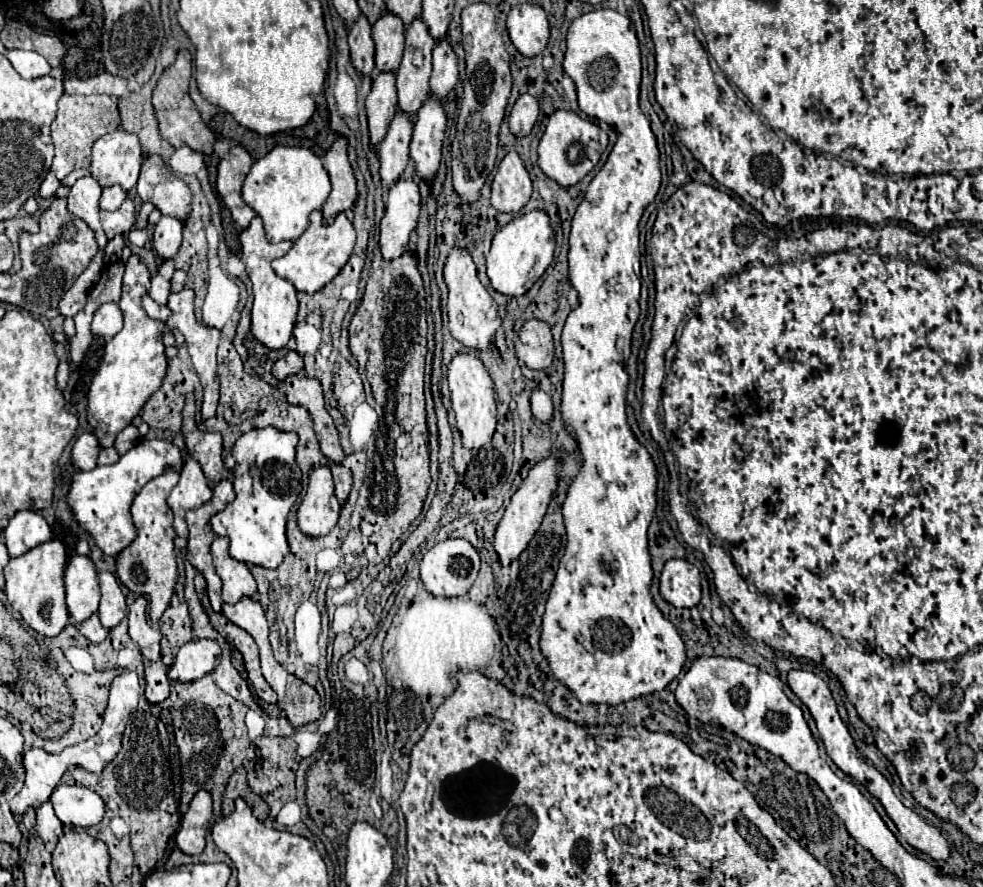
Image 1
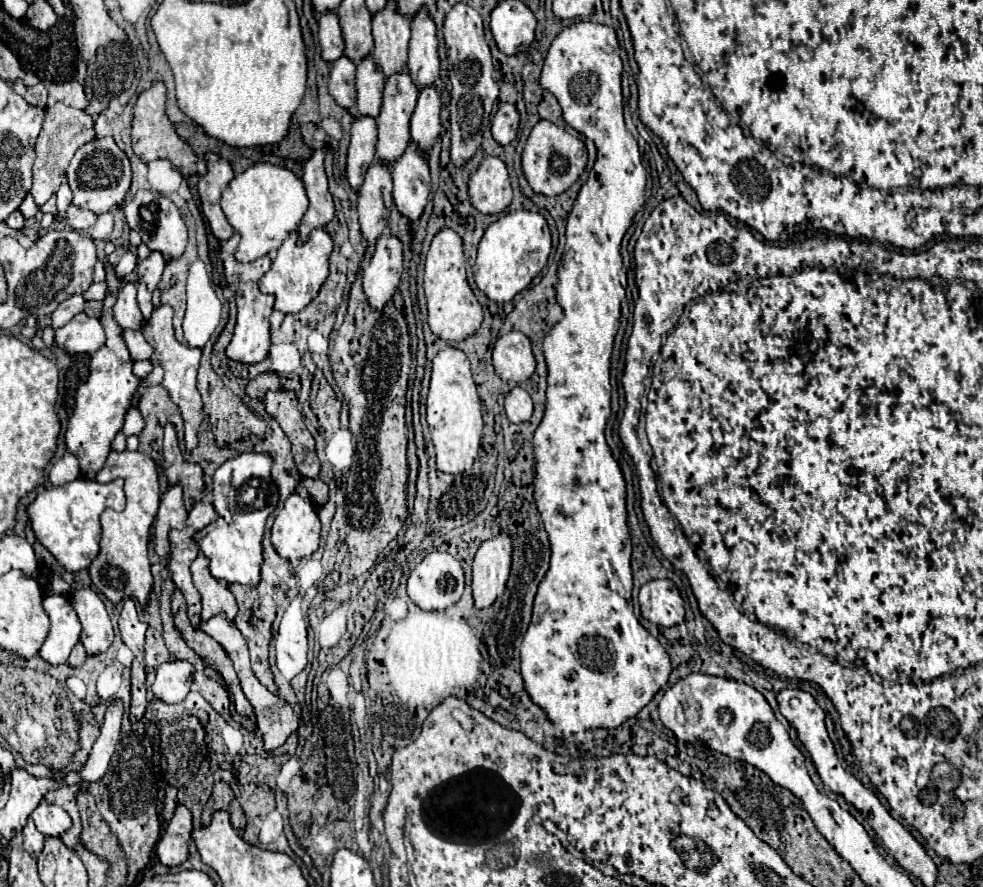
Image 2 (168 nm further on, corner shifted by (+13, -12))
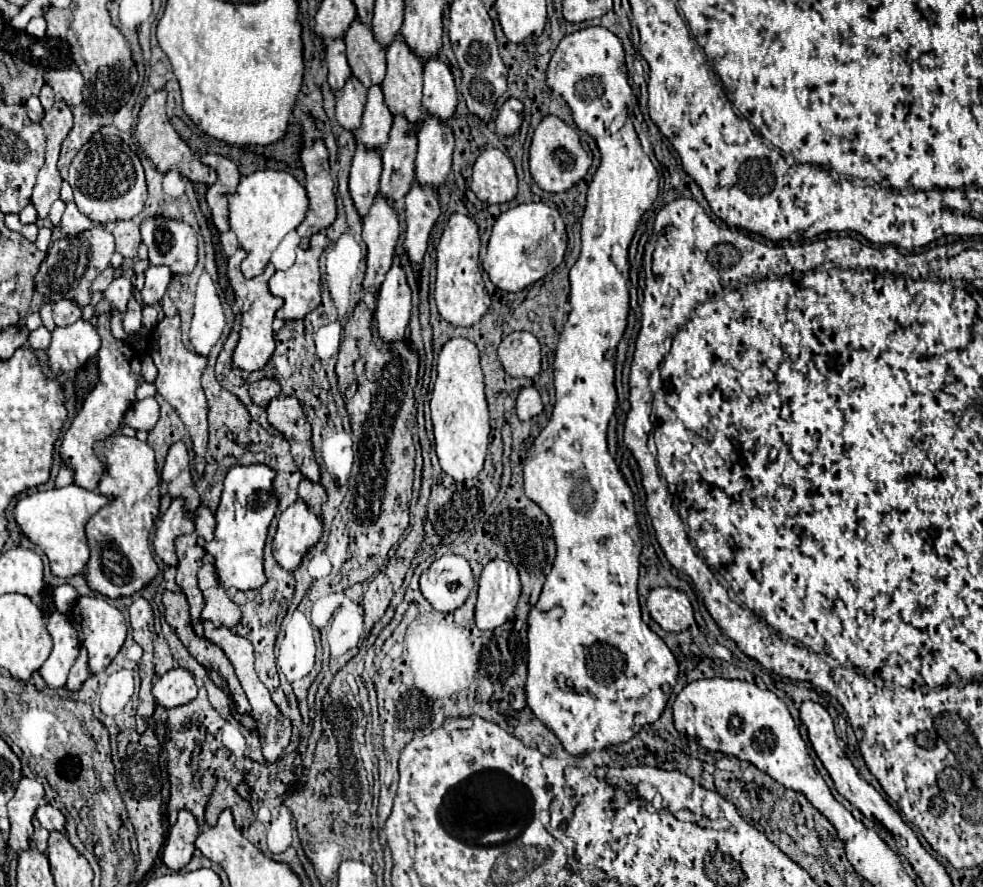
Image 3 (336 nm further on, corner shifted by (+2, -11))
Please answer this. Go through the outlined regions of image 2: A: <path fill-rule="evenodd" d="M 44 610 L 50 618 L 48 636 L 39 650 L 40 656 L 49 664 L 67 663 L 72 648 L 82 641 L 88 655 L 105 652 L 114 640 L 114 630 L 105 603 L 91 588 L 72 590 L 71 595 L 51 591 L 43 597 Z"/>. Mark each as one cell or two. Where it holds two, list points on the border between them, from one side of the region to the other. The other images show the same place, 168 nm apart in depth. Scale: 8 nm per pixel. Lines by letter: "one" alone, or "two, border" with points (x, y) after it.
A: two, border (69, 595), (70, 603), (79, 620), (79, 640)

